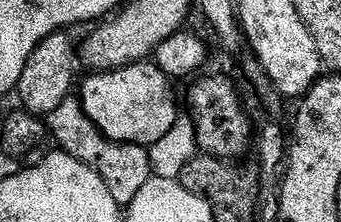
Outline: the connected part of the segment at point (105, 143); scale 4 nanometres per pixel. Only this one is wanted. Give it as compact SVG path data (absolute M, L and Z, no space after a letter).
M70 98L59 102L55 110L47 118L47 132L50 137L57 139L56 147L68 156L75 157L79 162L90 164L107 182L107 190L111 190L111 198L122 206L127 206L147 186L153 175L150 149L139 144L126 144L112 140L97 128L91 118L84 112L80 99Z

